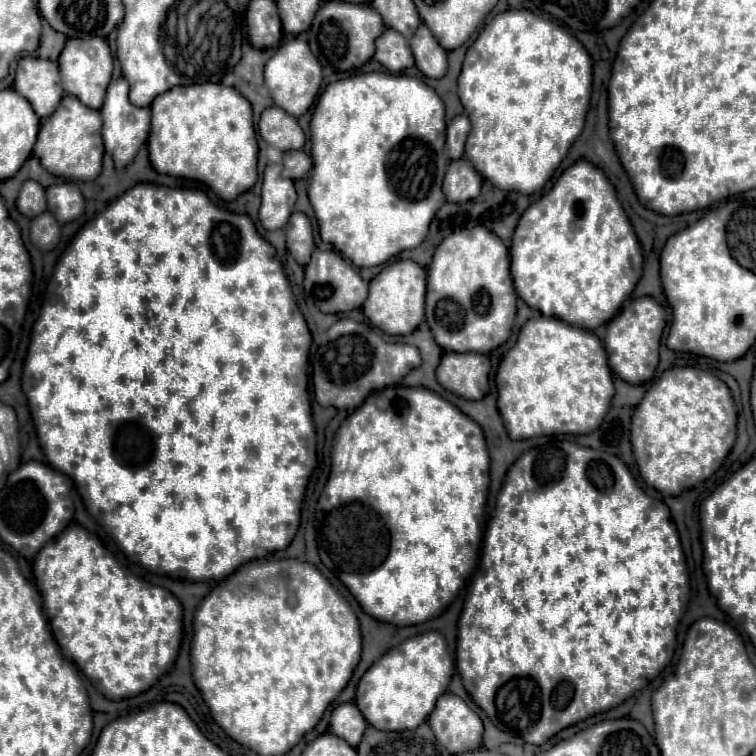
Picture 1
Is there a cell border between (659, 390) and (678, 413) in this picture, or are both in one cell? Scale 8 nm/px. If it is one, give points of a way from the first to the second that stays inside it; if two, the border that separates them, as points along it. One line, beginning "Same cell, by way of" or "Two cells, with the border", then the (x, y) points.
Same cell, by way of (672, 412)

